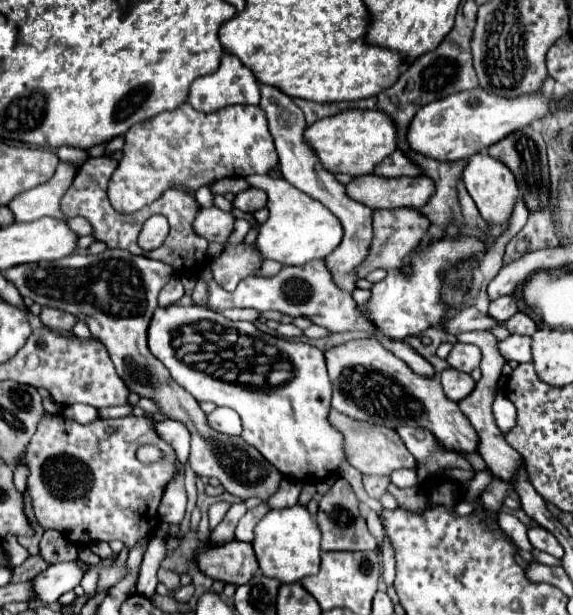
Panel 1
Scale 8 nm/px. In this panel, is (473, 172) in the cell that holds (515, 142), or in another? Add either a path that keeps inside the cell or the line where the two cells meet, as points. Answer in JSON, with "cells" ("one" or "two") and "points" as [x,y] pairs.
{"cells":"two","points":[[486,152],[490,157],[495,157],[498,161],[502,161],[504,165],[508,166],[509,172],[512,172],[516,178],[519,196]]}

